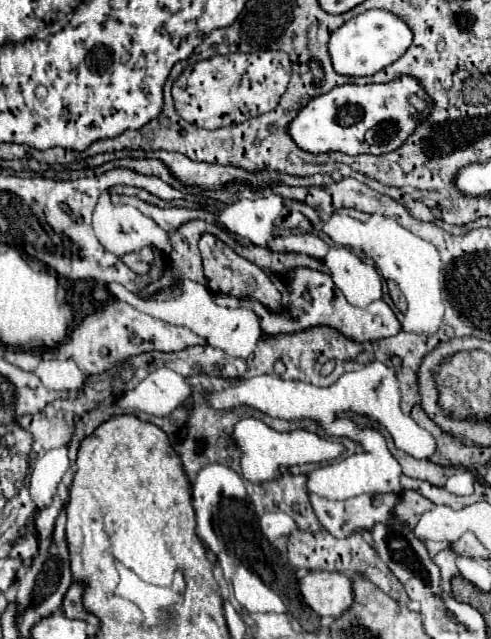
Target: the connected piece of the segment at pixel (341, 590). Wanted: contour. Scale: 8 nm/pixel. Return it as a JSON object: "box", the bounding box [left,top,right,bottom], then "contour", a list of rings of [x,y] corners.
{"box":[298,571,352,617],"contour":[[[310,571],[298,581],[308,607],[322,617],[340,617],[352,605],[352,583],[342,573]]]}

